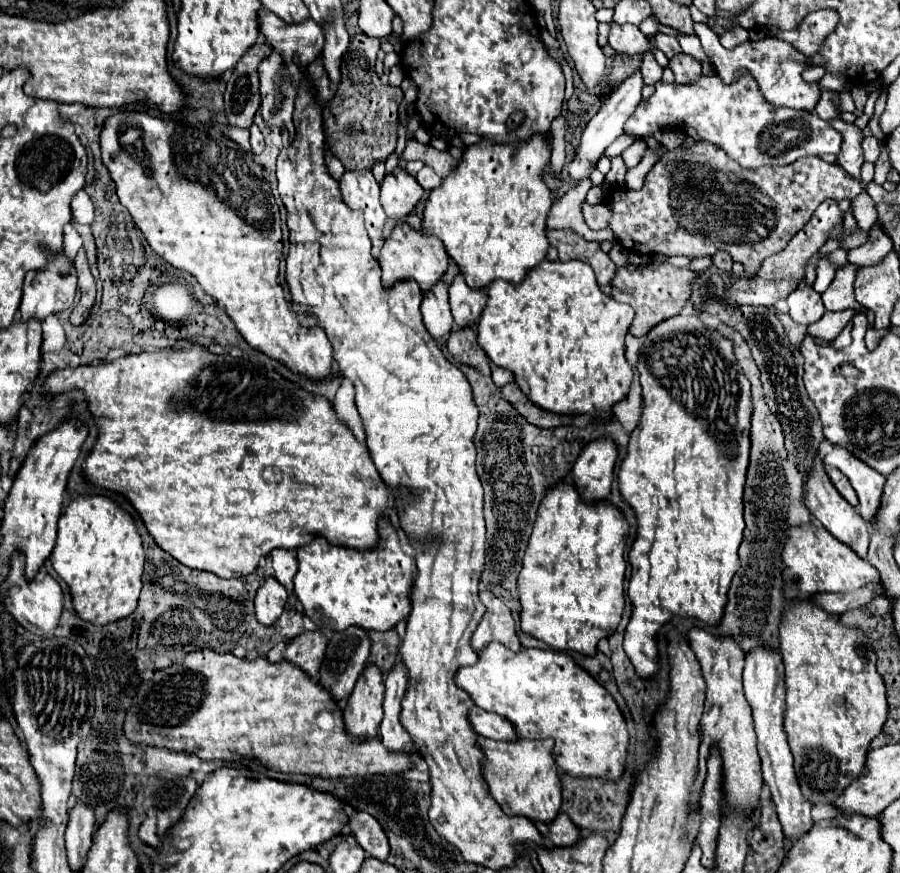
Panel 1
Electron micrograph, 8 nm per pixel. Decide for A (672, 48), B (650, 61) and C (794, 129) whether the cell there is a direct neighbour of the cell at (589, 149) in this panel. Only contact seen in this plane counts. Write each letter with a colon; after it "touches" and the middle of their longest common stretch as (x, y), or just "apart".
A: apart
B: touches (642, 75)
C: touches (630, 116)

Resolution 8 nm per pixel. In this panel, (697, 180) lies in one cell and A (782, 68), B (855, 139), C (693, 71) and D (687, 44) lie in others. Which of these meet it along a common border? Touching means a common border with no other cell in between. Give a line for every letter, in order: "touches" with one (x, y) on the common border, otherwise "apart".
A: apart
B: touches (847, 172)
C: apart
D: apart

